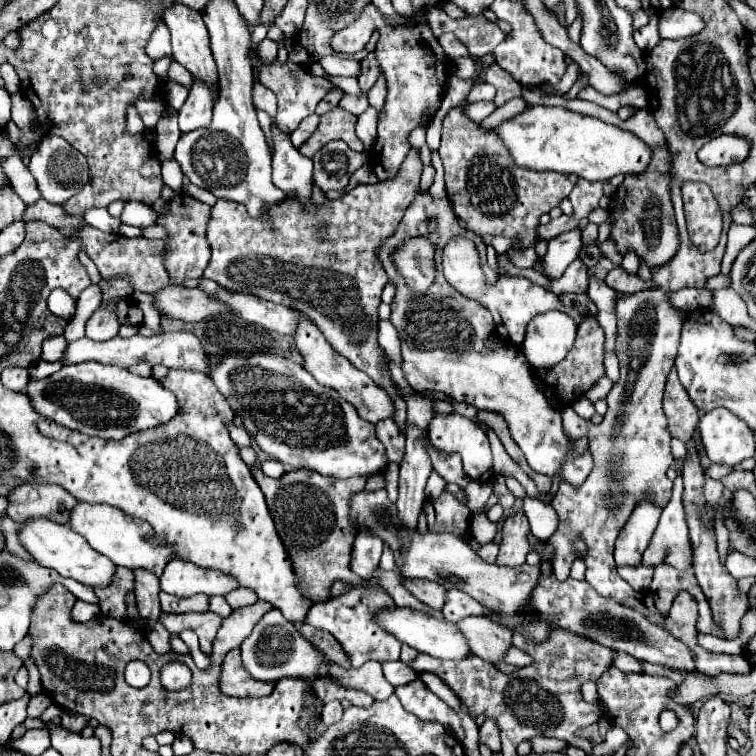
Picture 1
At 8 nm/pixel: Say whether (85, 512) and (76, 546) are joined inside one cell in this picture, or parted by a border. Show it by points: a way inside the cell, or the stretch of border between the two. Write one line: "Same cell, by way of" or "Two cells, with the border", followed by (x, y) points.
Two cells, with the border (68, 525), (70, 529), (73, 529), (86, 539), (92, 549), (105, 555), (117, 566)

